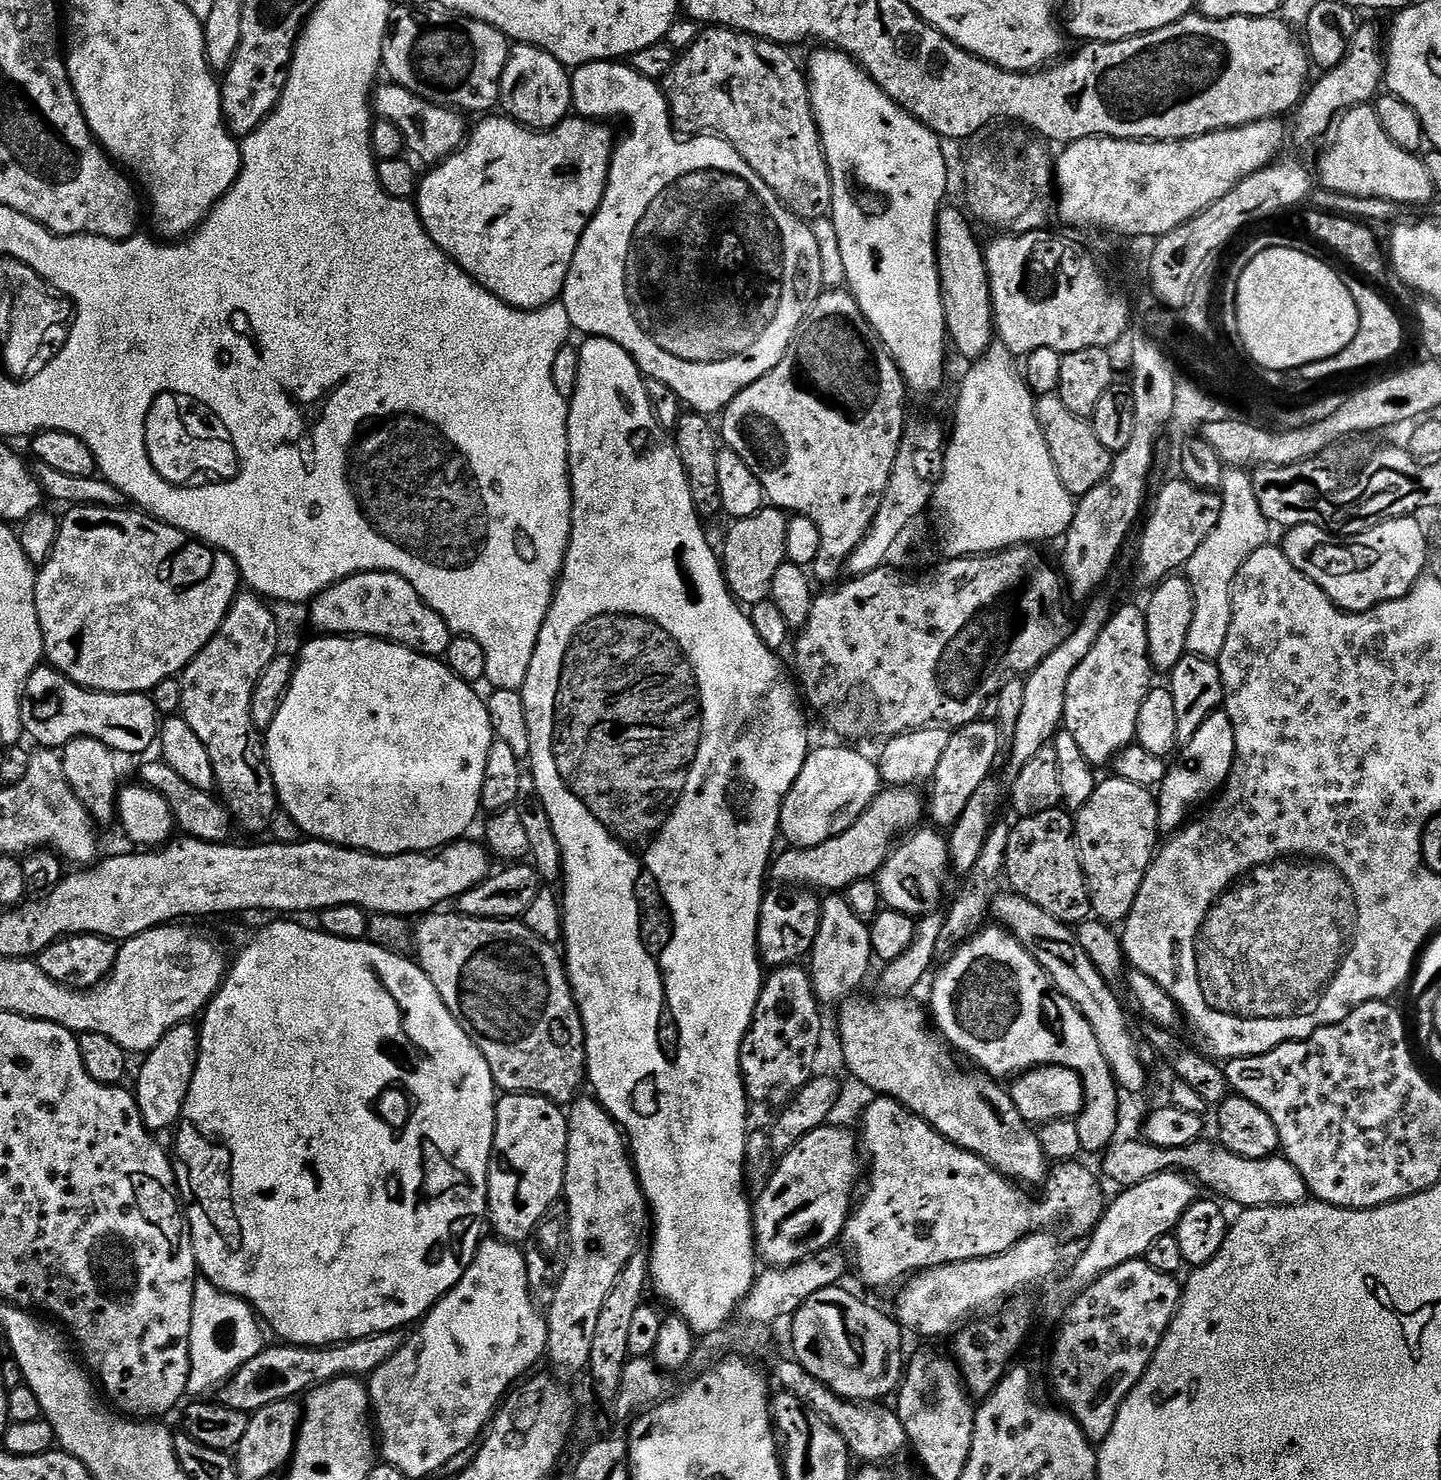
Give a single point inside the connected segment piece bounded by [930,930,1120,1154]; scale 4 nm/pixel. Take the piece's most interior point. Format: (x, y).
(994, 1004)

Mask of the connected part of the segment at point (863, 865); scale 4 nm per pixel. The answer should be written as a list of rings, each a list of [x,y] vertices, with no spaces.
[[[912,786],[885,787],[872,799],[870,806],[854,821],[851,828],[847,828],[842,834],[813,848],[788,850],[792,852],[784,852],[781,856],[779,853],[770,864],[771,879],[776,879],[773,880],[776,882],[795,882],[812,890],[825,888],[825,893],[836,894],[847,890],[854,882],[875,877],[887,860],[888,853],[897,843],[898,837],[911,833],[921,823],[920,815],[925,815],[925,797],[916,792],[919,791]]]

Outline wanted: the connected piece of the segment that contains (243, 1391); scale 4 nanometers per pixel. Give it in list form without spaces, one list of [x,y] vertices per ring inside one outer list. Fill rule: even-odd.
[[[397,1330],[323,1348],[293,1346],[287,1342],[277,1343],[277,1348],[265,1346],[258,1354],[254,1354],[254,1358],[250,1358],[250,1362],[243,1364],[220,1385],[218,1402],[230,1410],[251,1414],[262,1410],[262,1406],[270,1406],[270,1402],[299,1397],[299,1392],[307,1393],[313,1386],[325,1384],[339,1376],[371,1377],[378,1366],[382,1366],[382,1362],[394,1358],[405,1339],[405,1333]]]

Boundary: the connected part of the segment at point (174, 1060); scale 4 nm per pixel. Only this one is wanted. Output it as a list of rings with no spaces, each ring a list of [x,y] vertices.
[[[192,1022],[174,1026],[174,1030],[167,1032],[162,1042],[158,1042],[158,1046],[143,1057],[144,1065],[136,1076],[134,1095],[149,1132],[160,1134],[163,1128],[170,1127],[172,1123],[175,1125],[183,1117],[186,1094],[190,1090],[199,1057],[200,1038],[197,1025]]]

